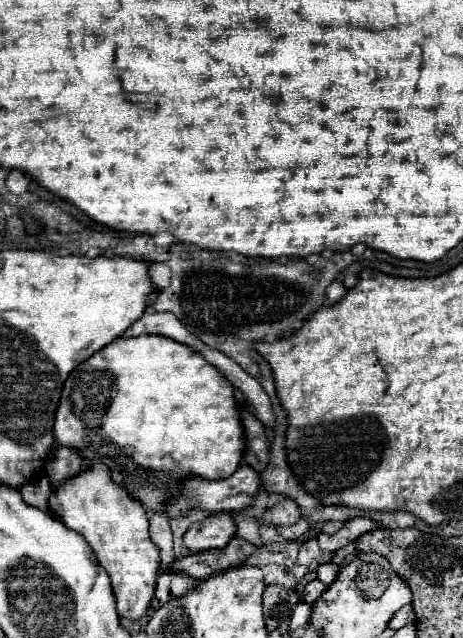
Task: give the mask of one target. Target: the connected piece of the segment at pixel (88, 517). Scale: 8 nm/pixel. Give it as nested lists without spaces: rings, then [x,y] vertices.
[[[95,464],[95,468],[85,468],[79,476],[61,484],[51,494],[49,506],[69,530],[81,534],[93,548],[99,564],[111,578],[117,614],[133,622],[145,618],[155,596],[157,574],[161,568],[159,548],[149,536],[145,508],[129,498],[123,488],[111,484],[111,476],[107,476],[107,468],[101,464]]]

